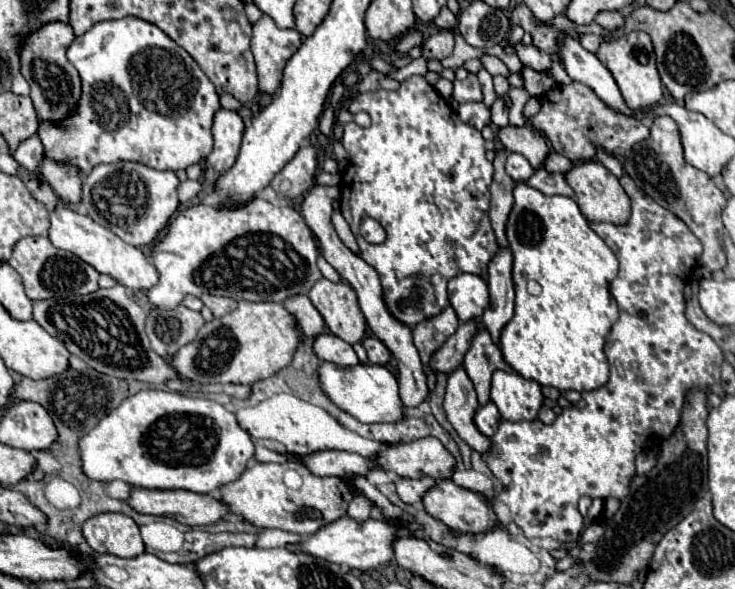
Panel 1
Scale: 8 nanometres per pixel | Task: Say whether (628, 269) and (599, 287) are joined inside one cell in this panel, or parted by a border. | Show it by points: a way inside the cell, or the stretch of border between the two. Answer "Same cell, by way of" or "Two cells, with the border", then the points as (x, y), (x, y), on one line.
Two cells, with the border (613, 325), (619, 319), (619, 309), (610, 293), (610, 281), (613, 281), (619, 273), (619, 261), (611, 248), (602, 239)

